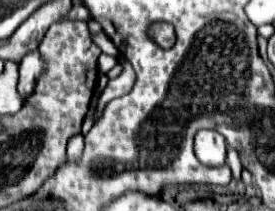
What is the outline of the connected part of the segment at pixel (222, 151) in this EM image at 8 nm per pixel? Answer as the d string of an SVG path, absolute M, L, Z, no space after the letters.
M199 130L195 136L195 154L201 164L215 168L223 166L227 160L227 166L231 168L231 174L235 180L241 180L241 162L235 150L225 148L225 138L215 130Z

